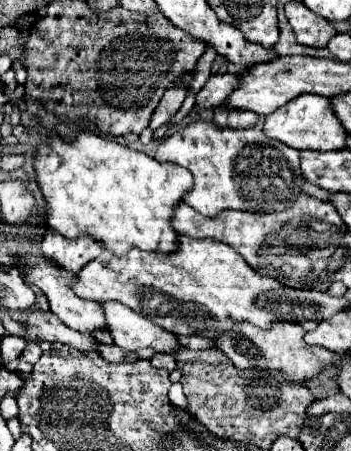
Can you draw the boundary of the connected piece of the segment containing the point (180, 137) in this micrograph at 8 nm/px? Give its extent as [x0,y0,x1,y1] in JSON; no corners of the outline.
[155,117,305,217]

